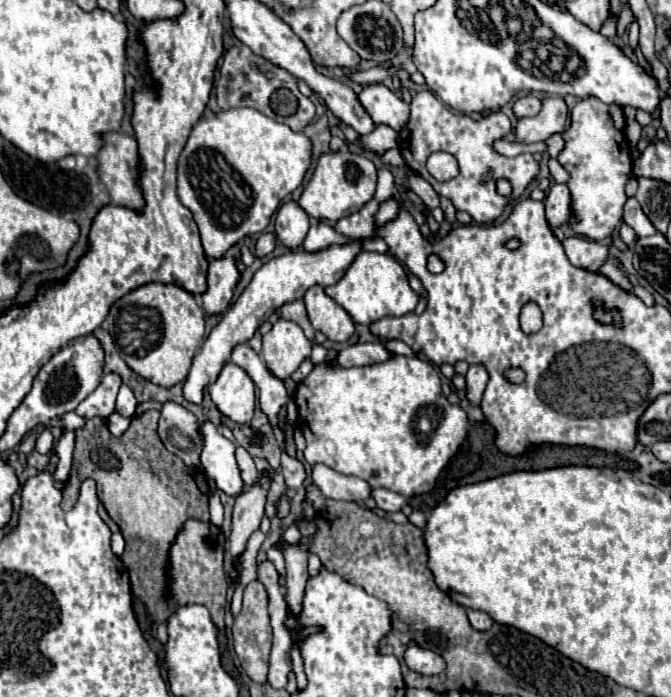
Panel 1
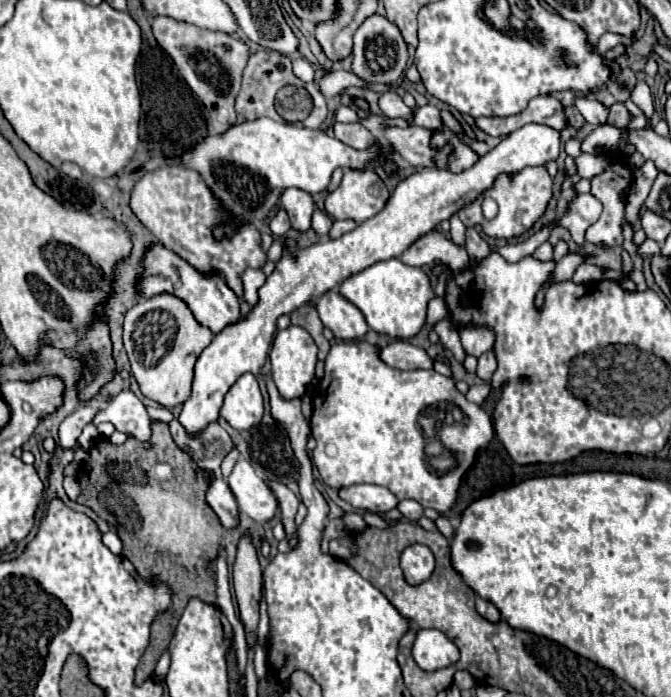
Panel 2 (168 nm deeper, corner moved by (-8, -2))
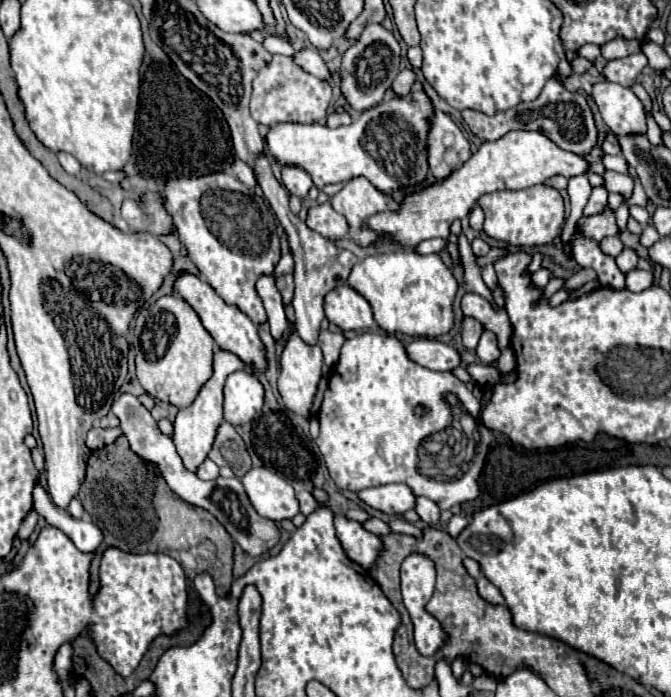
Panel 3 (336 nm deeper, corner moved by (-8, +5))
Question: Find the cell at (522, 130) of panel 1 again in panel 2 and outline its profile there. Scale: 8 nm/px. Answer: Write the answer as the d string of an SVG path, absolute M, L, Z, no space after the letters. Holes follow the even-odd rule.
M527 124L507 138L503 138L493 150L481 156L471 168L455 174L449 170L421 168L409 178L401 180L395 188L393 196L385 204L383 212L359 224L355 230L343 234L337 240L323 240L295 254L285 254L267 282L259 288L259 304L251 310L247 318L237 324L227 326L219 332L213 342L203 350L195 364L195 380L193 394L183 404L179 422L183 424L189 436L199 434L211 422L219 418L219 410L223 404L223 396L235 384L235 380L249 372L259 374L265 360L273 336L277 332L277 318L283 314L291 314L295 308L305 306L309 298L321 296L327 290L337 288L349 276L373 266L375 262L399 258L417 238L435 230L437 224L449 220L463 206L469 206L477 200L485 190L489 190L499 174L515 176L527 166L545 166L547 162L557 160L561 146L561 134L549 126Z

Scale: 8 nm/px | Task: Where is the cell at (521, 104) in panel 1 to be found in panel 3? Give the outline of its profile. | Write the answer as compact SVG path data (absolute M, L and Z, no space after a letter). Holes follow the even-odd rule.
M553 77L545 83L541 95L535 101L519 103L517 107L501 111L497 115L485 115L485 113L473 111L473 109L465 109L461 113L463 113L463 119L469 125L469 129L483 141L495 141L515 129L537 129L537 131L543 131L549 139L553 139L561 149L577 153L577 155L591 151L591 147L597 143L597 127L595 127L591 109L587 105L587 99L579 93L567 91L557 81L557 77Z

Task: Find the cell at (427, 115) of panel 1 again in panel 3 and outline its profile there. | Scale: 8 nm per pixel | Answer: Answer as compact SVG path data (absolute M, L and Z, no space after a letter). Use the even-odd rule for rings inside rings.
M543 183L523 191L495 191L481 197L479 207L485 211L483 231L507 245L543 245L551 243L563 229L563 199L557 189Z

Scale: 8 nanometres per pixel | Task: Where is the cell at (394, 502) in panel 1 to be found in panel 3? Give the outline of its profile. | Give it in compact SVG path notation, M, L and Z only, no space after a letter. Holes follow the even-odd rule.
M417 497L415 511L421 517L421 521L425 521L427 525L437 525L439 523L439 507L431 499Z

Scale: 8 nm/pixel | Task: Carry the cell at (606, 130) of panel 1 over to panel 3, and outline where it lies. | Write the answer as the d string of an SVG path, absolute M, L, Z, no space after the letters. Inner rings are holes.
M605 207L603 213L579 219L577 221L577 231L583 233L585 237L595 239L595 241L601 241L603 237L609 237L609 235L619 235L619 225L617 225L617 219L615 219L615 211Z

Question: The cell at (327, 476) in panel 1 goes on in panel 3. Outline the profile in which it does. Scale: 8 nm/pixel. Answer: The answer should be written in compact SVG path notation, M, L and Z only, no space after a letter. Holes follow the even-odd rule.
M391 483L391 485L379 485L369 487L357 493L363 503L367 503L373 509L379 509L387 515L401 515L407 509L413 509L415 495L407 485Z

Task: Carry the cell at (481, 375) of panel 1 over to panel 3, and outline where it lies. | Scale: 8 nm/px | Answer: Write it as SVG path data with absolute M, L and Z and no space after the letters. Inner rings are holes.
M483 331L481 335L481 341L477 345L477 357L481 359L481 363L485 365L491 365L497 361L499 357L499 347L497 347L497 339L493 337L491 331Z

